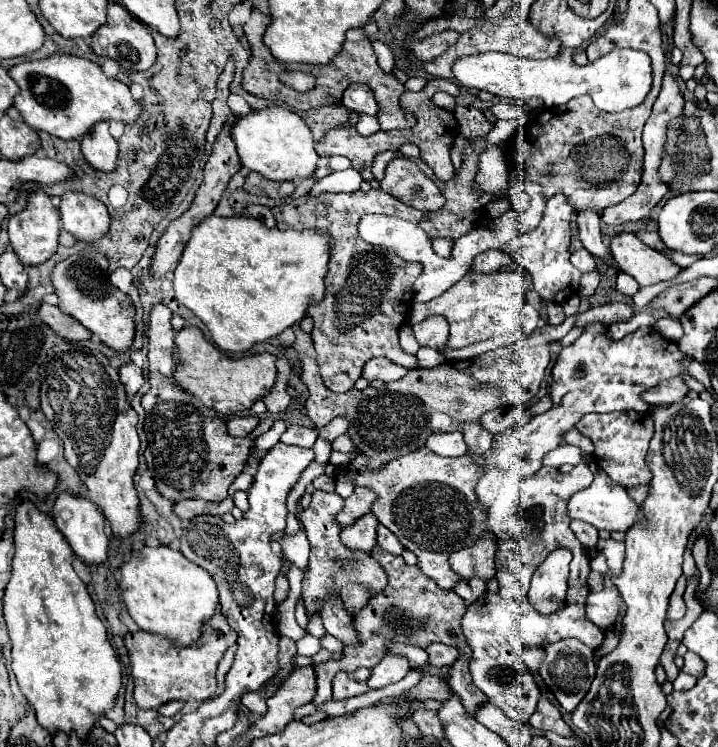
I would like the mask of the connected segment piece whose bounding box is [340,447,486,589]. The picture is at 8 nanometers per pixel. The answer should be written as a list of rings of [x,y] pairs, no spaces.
[[[426,447],[388,461],[380,469],[368,469],[370,457],[358,455],[340,473],[356,487],[368,487],[378,495],[372,513],[388,527],[400,543],[418,557],[418,567],[442,589],[452,589],[460,577],[452,573],[448,557],[468,547],[486,531],[486,511],[480,509],[474,485],[480,479],[480,465],[468,457],[442,457]]]

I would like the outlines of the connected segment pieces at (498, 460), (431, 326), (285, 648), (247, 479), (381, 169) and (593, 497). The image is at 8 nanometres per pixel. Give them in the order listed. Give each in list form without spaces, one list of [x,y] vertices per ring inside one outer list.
[[[594,323],[586,327],[586,333],[582,333],[580,339],[576,339],[572,345],[564,347],[554,369],[552,369],[552,409],[532,417],[530,423],[516,429],[512,433],[516,455],[512,457],[498,457],[498,437],[494,437],[492,449],[484,455],[482,467],[486,473],[508,473],[510,477],[524,479],[534,475],[542,467],[542,459],[548,451],[556,449],[564,435],[574,429],[576,421],[580,421],[586,413],[610,413],[610,411],[648,411],[648,405],[640,399],[640,393],[648,387],[654,387],[666,379],[672,379],[680,373],[678,361],[682,359],[682,351],[674,341],[664,339],[658,331],[652,327],[642,327],[640,339],[636,339],[636,345],[632,339],[624,341],[608,341],[604,337],[606,325]]]
[[[428,317],[422,323],[412,325],[412,331],[420,347],[438,349],[448,339],[448,323],[444,321],[444,317]]]
[[[280,637],[280,651],[278,651],[278,663],[280,663],[280,671],[268,681],[268,685],[278,685],[284,677],[290,675],[292,669],[292,659],[296,655],[296,643],[288,637]]]
[[[240,473],[240,477],[236,477],[236,481],[230,485],[230,497],[234,497],[238,489],[250,489],[250,485],[252,485],[252,475]]]
[[[384,151],[384,153],[380,153],[375,157],[372,165],[372,173],[376,180],[382,179],[388,163],[392,159],[396,159],[396,157],[402,157],[402,153],[400,151]]]
[[[594,463],[592,465],[592,471],[594,471],[594,481],[590,487],[586,487],[584,491],[578,491],[574,493],[570,499],[568,499],[568,517],[570,519],[580,519],[580,521],[586,521],[590,525],[594,525],[596,529],[606,529],[606,531],[626,531],[630,525],[634,525],[636,521],[642,519],[640,515],[640,507],[638,503],[634,503],[626,489],[618,483],[614,483],[600,467],[596,469]]]

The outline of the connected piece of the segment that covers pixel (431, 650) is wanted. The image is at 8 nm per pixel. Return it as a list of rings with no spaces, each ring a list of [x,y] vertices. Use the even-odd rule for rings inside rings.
[[[432,643],[426,647],[428,655],[430,655],[430,665],[434,667],[450,667],[456,659],[458,659],[458,649],[454,649],[452,645],[444,645],[444,643]]]

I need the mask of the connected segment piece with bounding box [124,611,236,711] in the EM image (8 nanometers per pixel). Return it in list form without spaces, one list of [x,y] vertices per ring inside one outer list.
[[[216,611],[208,621],[202,625],[202,633],[196,643],[182,647],[174,645],[170,639],[148,633],[136,631],[124,635],[124,645],[132,665],[134,677],[134,701],[138,709],[158,709],[168,701],[206,701],[216,691],[216,667],[222,659],[224,651],[236,643],[236,633],[230,627],[228,619],[222,611]]]

